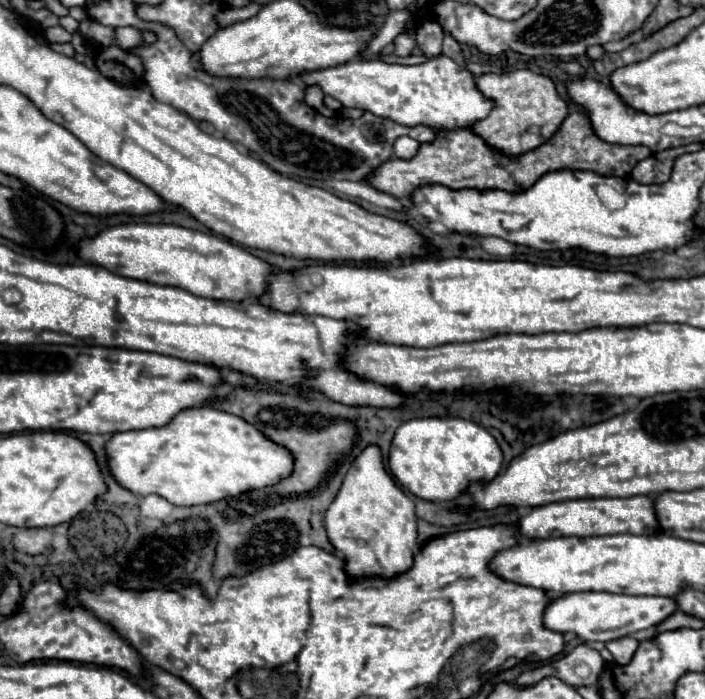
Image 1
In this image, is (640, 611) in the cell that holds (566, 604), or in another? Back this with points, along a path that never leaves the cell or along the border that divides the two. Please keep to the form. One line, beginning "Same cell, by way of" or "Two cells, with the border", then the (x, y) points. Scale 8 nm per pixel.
Same cell, by way of (581, 607), (600, 615), (623, 598)

